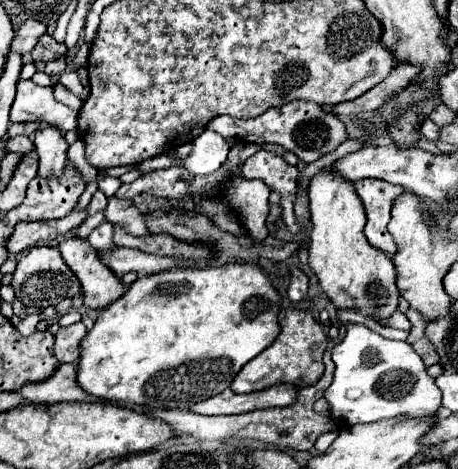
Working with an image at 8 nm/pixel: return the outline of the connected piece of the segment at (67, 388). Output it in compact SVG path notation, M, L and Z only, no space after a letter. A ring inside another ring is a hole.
M58 365L56 371L38 383L24 383L16 389L30 403L60 403L60 401L92 401L80 387L74 383L76 365Z

